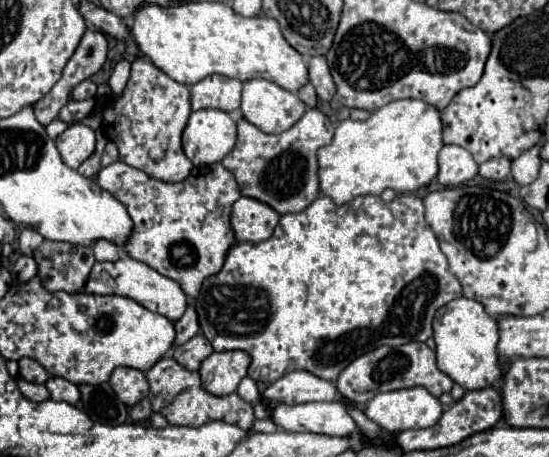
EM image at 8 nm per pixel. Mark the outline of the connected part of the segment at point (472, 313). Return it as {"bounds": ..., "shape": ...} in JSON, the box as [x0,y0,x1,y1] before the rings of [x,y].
{"bounds":[434,298,502,390],"shape":[[[458,298],[436,312],[434,340],[438,368],[464,390],[484,390],[502,378],[498,364],[498,320],[492,318],[476,300]]]}

